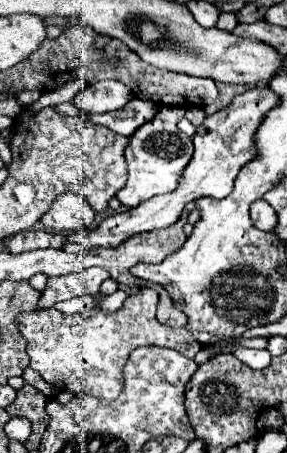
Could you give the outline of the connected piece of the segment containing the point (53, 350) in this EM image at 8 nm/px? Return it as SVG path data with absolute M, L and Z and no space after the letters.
M148 286L130 294L116 312L92 308L78 314L62 314L56 308L46 308L20 314L18 326L28 340L30 368L60 390L70 390L74 396L90 394L102 400L116 400L120 396L124 366L134 348L146 344L166 346L186 358L194 358L202 348L190 330L170 328L156 320L156 290Z

